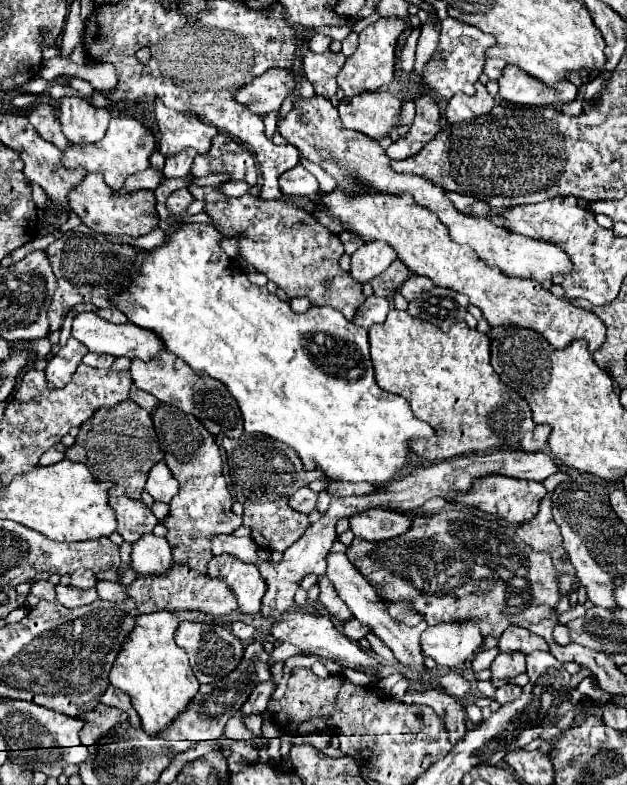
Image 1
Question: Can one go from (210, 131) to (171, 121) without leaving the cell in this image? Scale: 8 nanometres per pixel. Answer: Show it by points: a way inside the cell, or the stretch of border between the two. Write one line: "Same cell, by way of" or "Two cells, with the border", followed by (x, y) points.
Same cell, by way of (191, 128)

